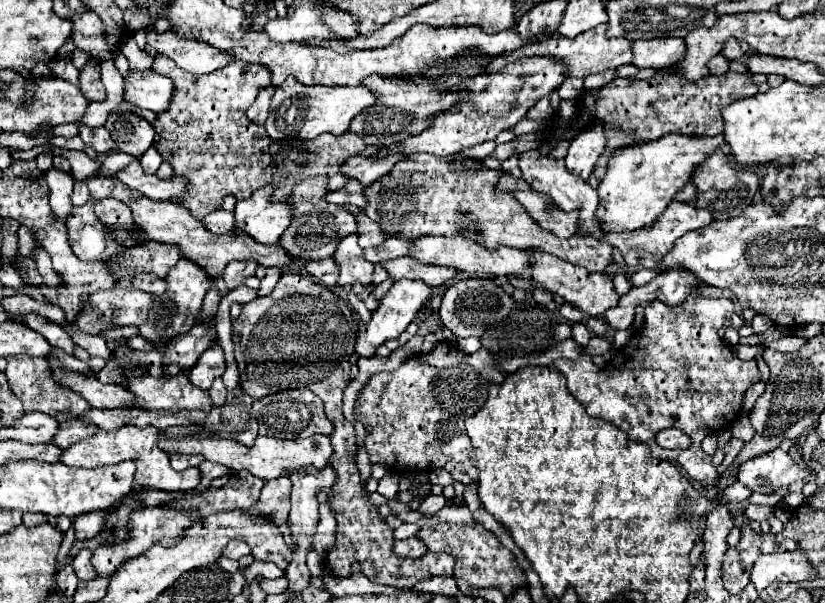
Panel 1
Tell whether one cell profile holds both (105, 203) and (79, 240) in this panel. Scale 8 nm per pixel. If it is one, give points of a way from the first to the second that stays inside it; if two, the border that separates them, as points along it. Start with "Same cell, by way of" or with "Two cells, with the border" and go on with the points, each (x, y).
Two cells, with the border (95, 201), (95, 213), (104, 224), (111, 227), (113, 237), (119, 239), (121, 243), (125, 243), (128, 248)

